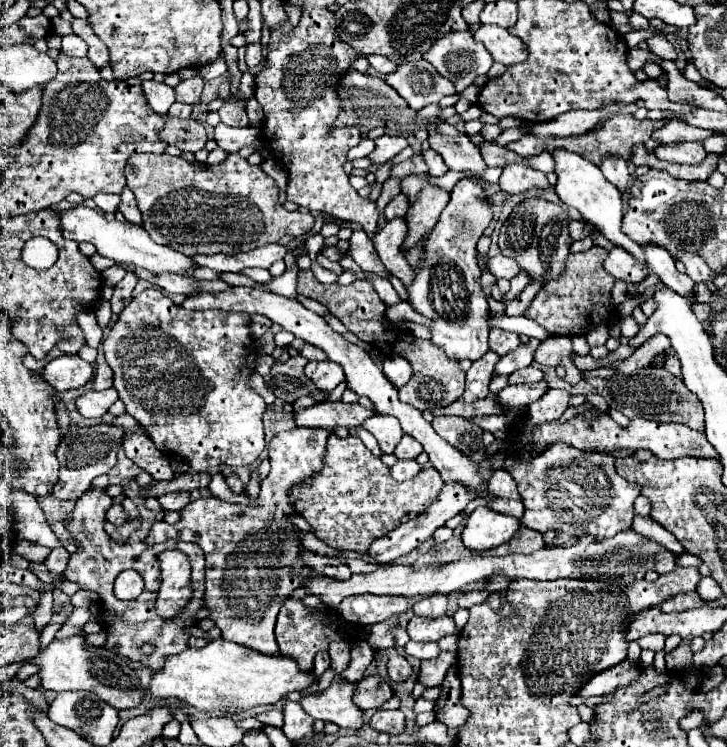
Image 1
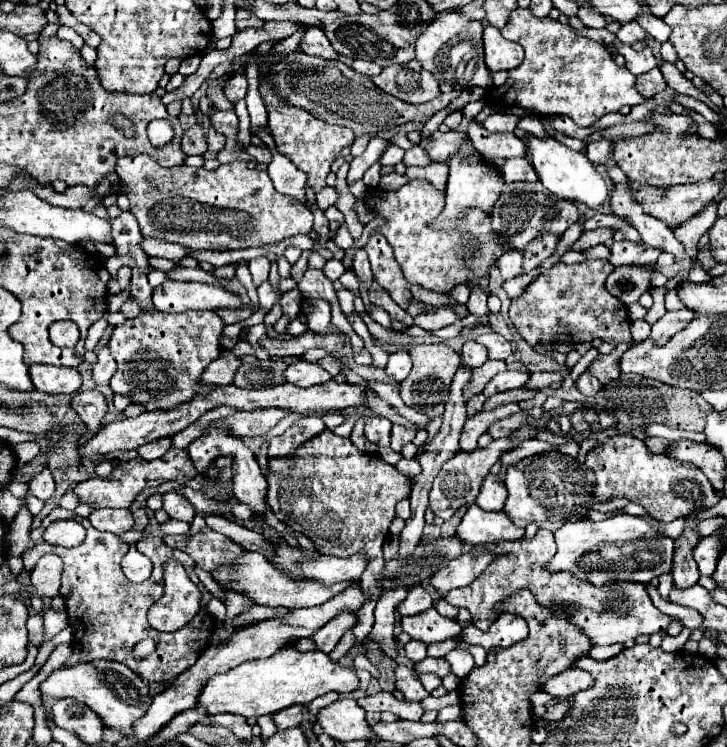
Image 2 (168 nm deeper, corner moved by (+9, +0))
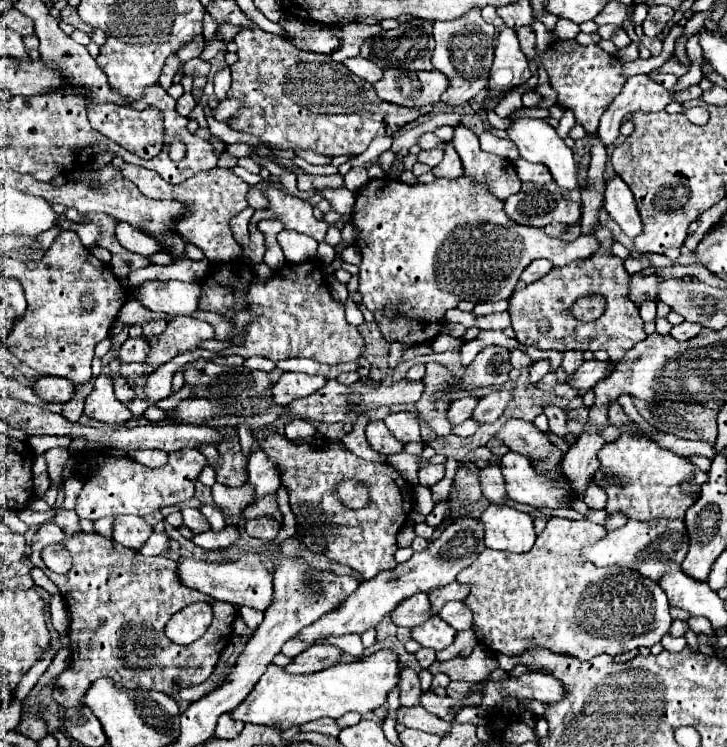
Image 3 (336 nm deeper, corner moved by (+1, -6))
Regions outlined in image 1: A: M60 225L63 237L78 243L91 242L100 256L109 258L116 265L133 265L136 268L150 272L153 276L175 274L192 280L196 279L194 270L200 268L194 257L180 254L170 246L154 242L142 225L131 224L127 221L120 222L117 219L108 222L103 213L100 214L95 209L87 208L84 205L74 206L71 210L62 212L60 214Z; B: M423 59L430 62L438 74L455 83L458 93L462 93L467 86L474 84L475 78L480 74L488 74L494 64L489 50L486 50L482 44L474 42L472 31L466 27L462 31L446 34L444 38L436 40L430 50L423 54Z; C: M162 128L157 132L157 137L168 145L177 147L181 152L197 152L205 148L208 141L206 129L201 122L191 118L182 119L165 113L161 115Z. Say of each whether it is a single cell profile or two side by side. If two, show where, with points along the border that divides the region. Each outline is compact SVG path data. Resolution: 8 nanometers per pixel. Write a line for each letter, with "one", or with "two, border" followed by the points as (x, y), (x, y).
A: one
B: one
C: one

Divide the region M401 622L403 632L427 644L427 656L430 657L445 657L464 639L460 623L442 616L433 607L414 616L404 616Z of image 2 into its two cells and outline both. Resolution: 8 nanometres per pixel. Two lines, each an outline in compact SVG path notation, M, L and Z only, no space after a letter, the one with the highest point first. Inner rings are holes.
M433 607L414 616L404 616L401 622L403 632L427 645L454 638L463 631L460 623L442 616Z
M458 634L454 638L443 640L443 642L435 642L427 645L427 656L445 657L450 651L456 649L456 646L464 639L462 634Z

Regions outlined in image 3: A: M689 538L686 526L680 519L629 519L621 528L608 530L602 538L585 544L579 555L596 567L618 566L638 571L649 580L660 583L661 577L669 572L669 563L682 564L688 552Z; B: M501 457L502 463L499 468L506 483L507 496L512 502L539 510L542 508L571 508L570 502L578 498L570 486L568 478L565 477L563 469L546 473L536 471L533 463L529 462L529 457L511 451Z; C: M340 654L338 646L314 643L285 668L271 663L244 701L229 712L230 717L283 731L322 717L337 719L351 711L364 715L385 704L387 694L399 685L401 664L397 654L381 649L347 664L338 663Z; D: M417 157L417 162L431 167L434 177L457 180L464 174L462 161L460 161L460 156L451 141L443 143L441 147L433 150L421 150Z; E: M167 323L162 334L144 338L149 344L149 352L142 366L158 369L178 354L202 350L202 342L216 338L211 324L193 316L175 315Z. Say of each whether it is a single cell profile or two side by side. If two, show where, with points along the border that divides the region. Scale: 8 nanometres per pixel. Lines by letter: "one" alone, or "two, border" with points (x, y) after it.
A: one
B: one
C: two, border (337, 663), (309, 673), (300, 672), (293, 674), (284, 668)
D: two, border (445, 143), (441, 160), (431, 167)
E: one

